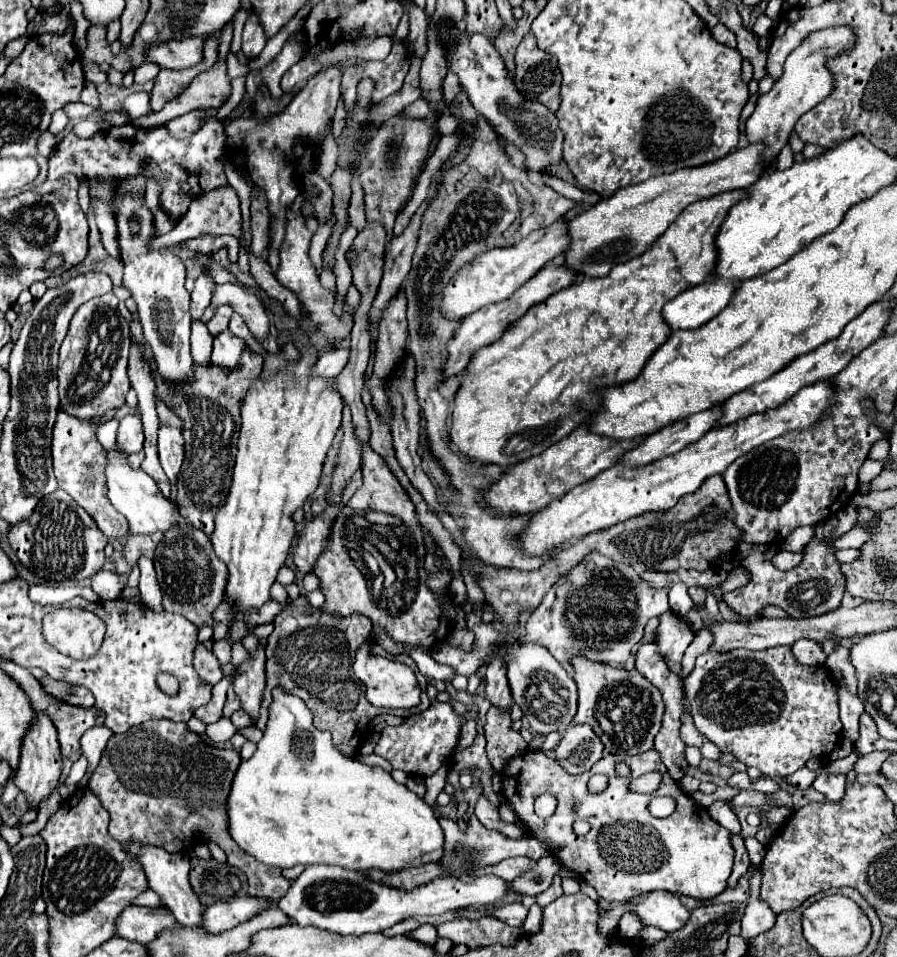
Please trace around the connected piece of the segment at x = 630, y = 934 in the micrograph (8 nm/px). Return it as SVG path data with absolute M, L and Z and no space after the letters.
M625 913L625 915L621 917L621 921L619 921L619 935L625 937L625 939L633 939L633 937L639 933L641 927L643 927L643 925L641 925L641 921L635 919L635 915Z

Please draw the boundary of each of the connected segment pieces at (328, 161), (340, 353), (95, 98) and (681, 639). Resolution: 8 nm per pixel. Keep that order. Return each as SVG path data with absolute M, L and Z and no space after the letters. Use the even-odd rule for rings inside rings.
M329 135L327 137L327 141L325 141L325 145L321 147L321 153L319 153L319 161L317 161L317 173L327 181L327 183L331 183L331 175L333 175L333 171L335 171L335 167L337 167L337 157L339 157L339 147L337 147L337 143L333 141L333 135Z
M349 349L327 351L317 361L313 373L317 373L319 377L337 377L343 371L343 367L347 365L347 359L349 359Z
M89 81L85 82L80 100L82 103L90 105L94 108L98 108L100 106L99 96L94 83Z
M671 611L663 613L659 619L661 619L661 623L657 629L657 639L655 639L659 653L667 661L681 661L685 649L689 647L689 643L695 637L693 631L687 627L687 623L679 615L675 615Z

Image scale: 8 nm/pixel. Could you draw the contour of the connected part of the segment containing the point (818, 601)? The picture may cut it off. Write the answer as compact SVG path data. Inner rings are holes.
M831 517L831 519L821 521L821 525L815 527L815 539L805 547L803 561L791 571L779 571L771 565L769 559L765 559L767 545L753 547L751 553L743 559L743 567L749 569L751 581L747 587L725 593L725 603L731 605L739 615L747 615L747 617L757 617L761 613L761 609L765 609L767 605L781 607L781 609L785 609L785 613L789 613L789 617L795 617L795 619L817 617L817 615L825 615L825 613L837 609L841 603L841 597L845 593L845 577L839 569L841 565L835 559L829 543L819 541L835 525L837 525L837 519Z

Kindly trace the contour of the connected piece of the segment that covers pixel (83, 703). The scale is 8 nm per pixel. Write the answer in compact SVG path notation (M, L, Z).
M47 675L41 677L39 683L41 683L41 689L45 689L45 693L53 695L57 701L77 705L77 707L93 707L93 695L89 693L89 689L81 685L69 685L65 681L57 681Z

